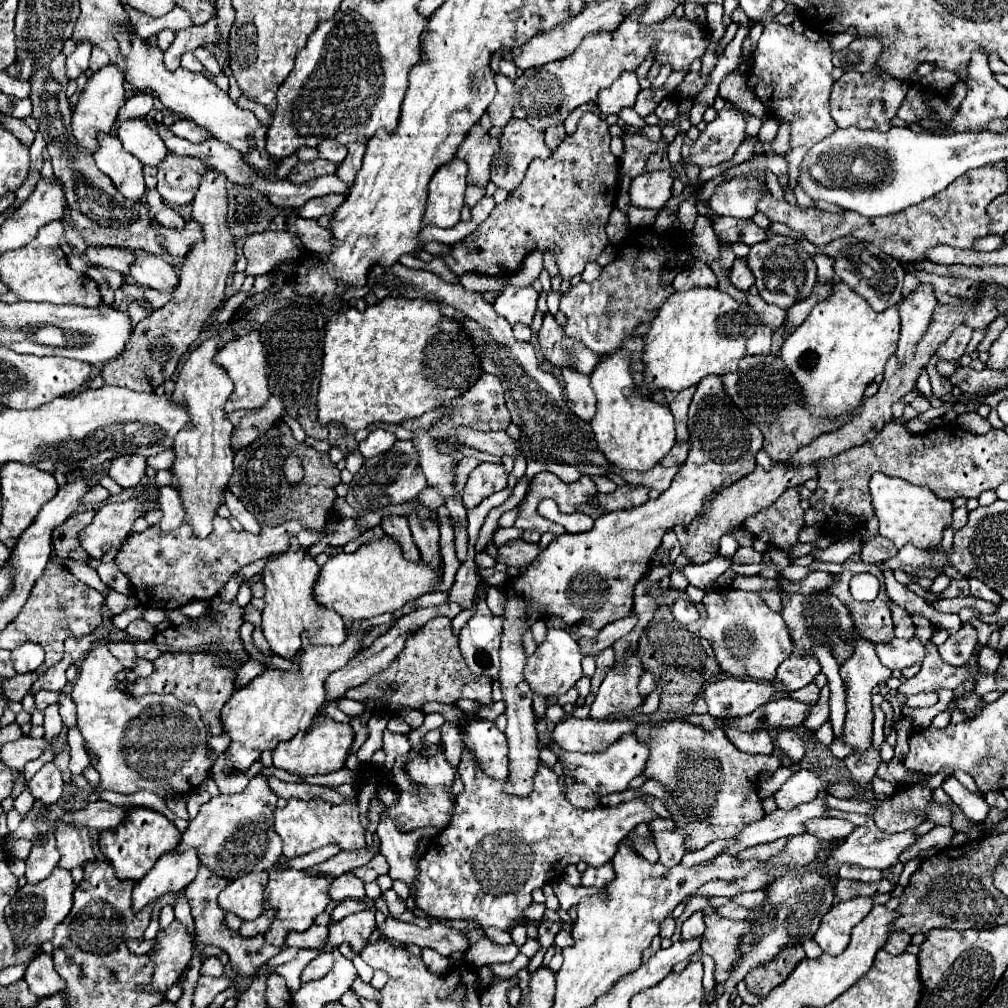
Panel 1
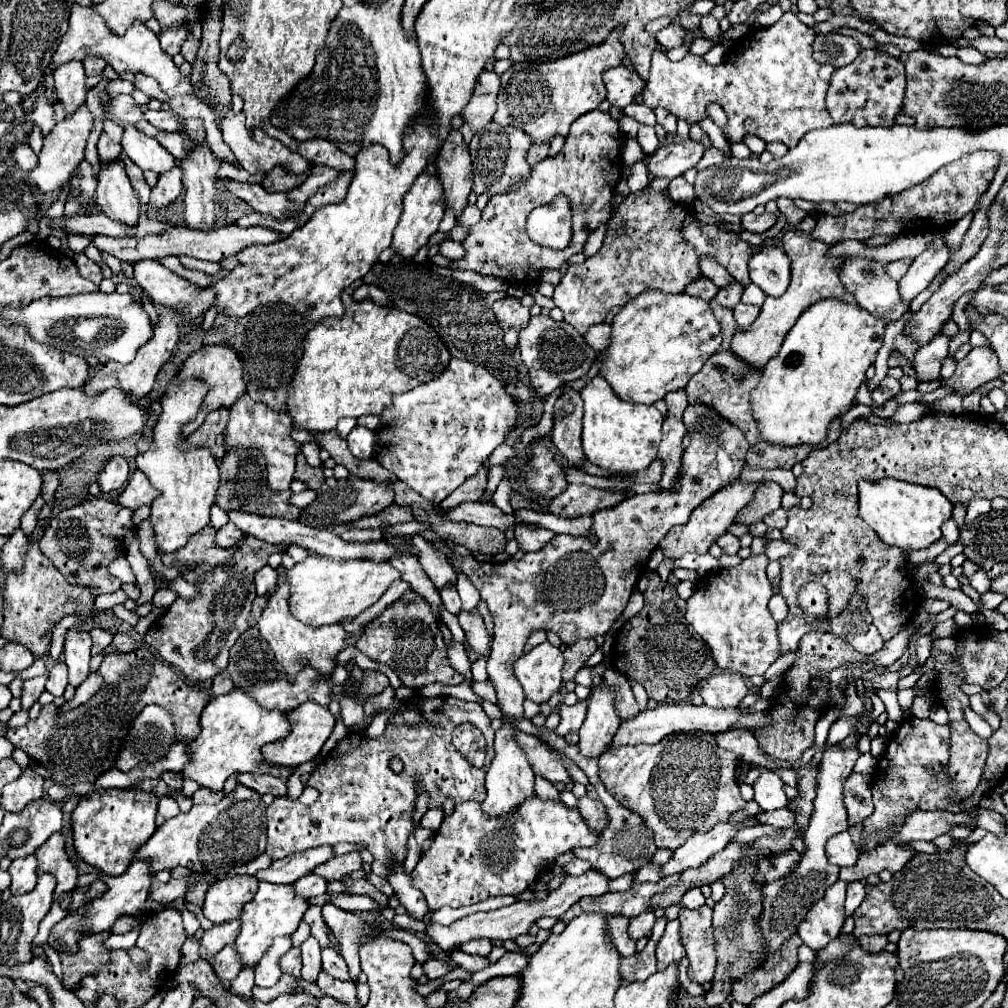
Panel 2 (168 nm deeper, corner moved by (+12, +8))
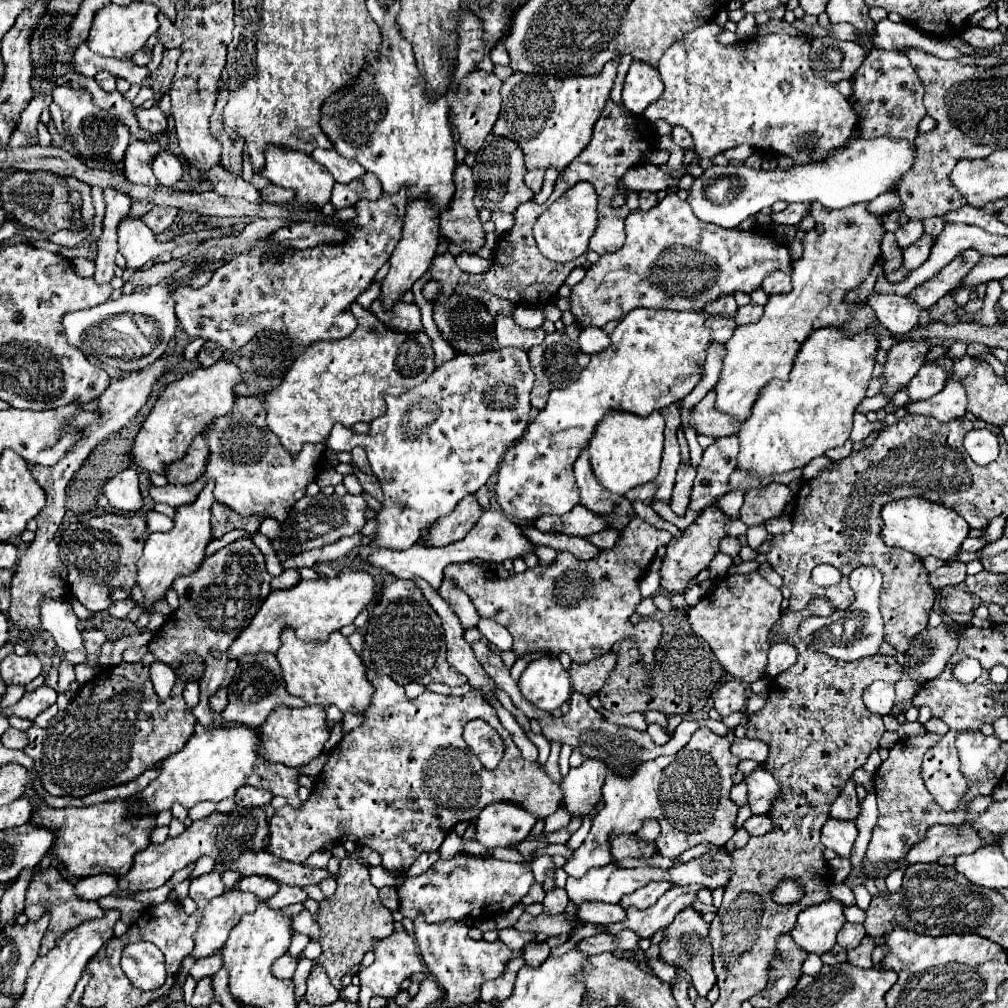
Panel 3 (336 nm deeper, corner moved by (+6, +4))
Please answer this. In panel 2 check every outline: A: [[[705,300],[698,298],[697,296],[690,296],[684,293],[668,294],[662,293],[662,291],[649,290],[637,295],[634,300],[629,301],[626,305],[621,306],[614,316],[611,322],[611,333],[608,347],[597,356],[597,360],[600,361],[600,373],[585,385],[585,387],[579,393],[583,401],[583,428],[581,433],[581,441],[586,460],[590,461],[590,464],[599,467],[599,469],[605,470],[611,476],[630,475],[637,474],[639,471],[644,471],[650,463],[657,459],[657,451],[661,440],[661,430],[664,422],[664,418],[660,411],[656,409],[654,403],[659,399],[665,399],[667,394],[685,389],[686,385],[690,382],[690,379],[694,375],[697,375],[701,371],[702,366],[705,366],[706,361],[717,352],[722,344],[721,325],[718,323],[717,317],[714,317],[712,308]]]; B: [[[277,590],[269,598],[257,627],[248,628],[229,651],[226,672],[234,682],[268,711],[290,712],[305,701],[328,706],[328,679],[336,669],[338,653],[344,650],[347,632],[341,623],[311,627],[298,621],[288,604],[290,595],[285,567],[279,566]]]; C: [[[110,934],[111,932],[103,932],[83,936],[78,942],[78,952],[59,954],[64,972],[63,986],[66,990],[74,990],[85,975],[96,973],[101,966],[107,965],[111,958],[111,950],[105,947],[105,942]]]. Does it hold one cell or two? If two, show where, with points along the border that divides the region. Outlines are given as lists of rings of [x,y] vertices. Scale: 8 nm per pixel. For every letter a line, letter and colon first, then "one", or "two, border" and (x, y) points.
A: two, border (599, 373), (619, 398), (628, 402), (653, 404)
B: two, border (257, 627), (279, 667), (291, 682), (305, 667), (310, 667), (327, 680)
C: one

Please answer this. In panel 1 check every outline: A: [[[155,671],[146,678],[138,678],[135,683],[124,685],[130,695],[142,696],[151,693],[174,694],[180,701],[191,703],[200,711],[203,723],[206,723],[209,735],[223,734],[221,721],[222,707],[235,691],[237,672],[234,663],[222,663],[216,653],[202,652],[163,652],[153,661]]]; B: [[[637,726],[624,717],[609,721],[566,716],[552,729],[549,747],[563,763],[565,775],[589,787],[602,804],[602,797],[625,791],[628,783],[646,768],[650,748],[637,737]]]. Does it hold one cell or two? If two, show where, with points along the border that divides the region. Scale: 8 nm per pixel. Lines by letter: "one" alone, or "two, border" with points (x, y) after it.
A: one
B: two, border (635, 731), (624, 734), (606, 748), (595, 752), (563, 750), (553, 742), (551, 743)

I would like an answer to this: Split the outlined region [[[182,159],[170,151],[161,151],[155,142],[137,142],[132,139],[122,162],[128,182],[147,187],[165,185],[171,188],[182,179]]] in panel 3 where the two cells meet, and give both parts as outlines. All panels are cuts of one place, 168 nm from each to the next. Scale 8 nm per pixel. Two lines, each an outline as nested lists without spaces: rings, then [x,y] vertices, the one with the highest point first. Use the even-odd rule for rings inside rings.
[[[132,139],[122,162],[123,173],[128,182],[147,187],[156,187],[158,181],[152,168],[153,156],[161,149],[155,142],[137,142]]]
[[[170,151],[156,152],[156,155],[153,156],[152,168],[158,184],[171,188],[173,184],[181,180],[182,173],[184,173],[182,162],[178,155]]]

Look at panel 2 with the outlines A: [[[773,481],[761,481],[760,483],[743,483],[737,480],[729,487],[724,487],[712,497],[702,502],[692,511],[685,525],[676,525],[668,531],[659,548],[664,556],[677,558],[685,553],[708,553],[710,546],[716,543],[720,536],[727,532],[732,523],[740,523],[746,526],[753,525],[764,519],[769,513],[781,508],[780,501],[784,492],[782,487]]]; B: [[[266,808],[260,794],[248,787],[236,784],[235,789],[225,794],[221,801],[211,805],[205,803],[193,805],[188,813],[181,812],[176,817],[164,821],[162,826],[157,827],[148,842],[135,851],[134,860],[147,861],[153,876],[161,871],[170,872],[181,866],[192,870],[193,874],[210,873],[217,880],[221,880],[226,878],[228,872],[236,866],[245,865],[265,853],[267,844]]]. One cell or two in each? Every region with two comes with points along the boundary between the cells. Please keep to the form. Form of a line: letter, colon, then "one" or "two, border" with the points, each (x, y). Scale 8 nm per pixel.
A: two, border (757, 483), (753, 496), (735, 515), (735, 521)
B: one

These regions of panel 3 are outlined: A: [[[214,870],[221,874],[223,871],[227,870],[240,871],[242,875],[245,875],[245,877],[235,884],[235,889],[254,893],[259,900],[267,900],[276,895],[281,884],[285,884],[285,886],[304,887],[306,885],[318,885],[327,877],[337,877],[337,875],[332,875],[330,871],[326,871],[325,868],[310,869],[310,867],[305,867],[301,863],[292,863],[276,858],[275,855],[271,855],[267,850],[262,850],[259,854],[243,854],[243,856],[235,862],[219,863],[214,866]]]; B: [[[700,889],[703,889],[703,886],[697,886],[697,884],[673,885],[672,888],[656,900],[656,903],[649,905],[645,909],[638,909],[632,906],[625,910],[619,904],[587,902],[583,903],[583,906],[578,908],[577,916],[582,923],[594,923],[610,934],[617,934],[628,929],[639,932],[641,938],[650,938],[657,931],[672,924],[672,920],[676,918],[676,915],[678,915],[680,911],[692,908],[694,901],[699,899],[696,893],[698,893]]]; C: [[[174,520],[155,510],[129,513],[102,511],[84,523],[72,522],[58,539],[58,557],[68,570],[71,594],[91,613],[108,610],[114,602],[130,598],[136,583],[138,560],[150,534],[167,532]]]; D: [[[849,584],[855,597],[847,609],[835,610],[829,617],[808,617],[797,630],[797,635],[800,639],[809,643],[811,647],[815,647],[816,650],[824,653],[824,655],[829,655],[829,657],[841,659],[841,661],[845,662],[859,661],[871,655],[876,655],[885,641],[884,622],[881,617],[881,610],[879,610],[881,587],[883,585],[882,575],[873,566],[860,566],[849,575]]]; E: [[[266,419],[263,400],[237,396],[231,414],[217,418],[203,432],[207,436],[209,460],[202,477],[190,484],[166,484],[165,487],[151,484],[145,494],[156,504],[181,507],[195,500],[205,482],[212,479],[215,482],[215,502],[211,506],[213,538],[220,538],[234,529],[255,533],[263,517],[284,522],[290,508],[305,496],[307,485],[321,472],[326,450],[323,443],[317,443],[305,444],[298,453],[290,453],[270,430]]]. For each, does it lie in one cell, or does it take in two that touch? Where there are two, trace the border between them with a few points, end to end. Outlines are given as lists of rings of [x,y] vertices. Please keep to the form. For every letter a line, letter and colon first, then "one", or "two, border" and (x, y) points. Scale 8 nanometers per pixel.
A: two, border (245, 876), (255, 873), (265, 874), (280, 884)
B: two, border (625, 910), (626, 916), (624, 919), (602, 927)
C: one
D: one
E: two, border (215, 502), (222, 501), (243, 515), (258, 513), (262, 517)

